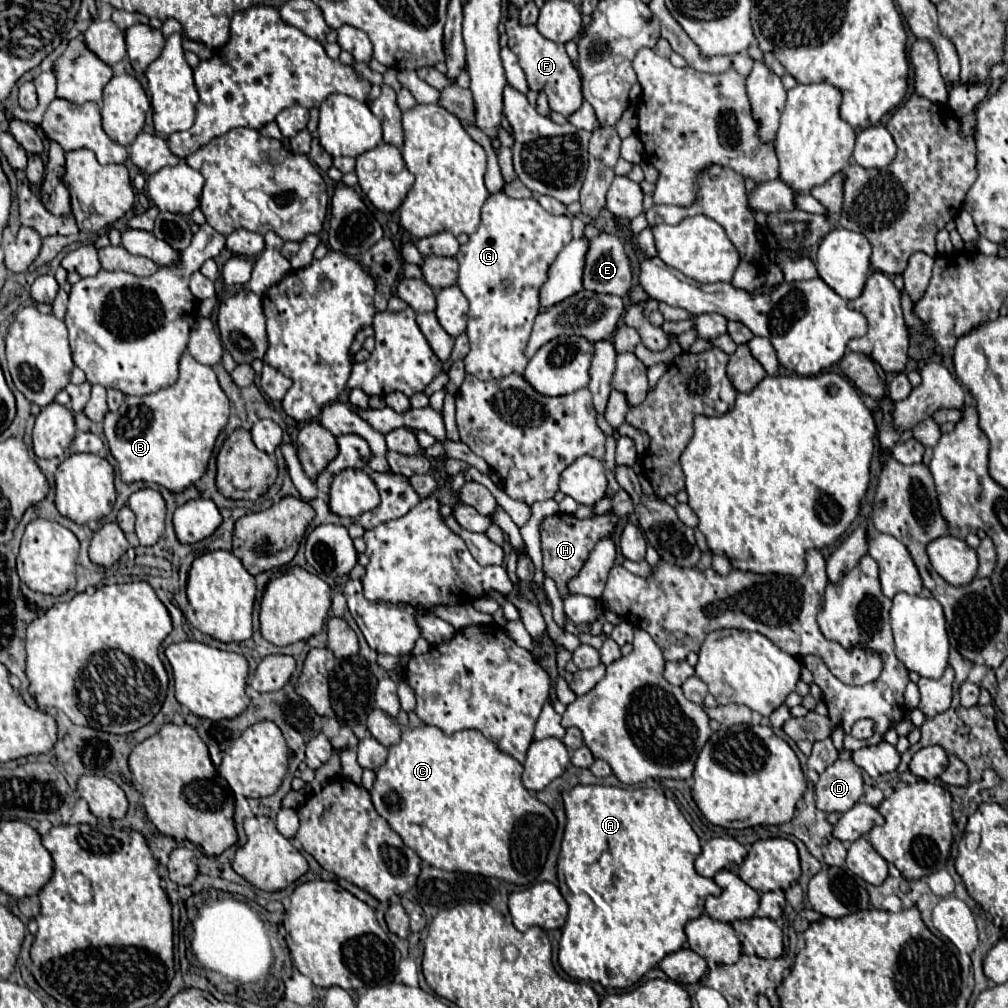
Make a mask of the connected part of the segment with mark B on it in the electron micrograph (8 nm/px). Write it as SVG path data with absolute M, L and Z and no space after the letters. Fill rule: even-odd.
M188 352L180 358L180 378L174 386L158 390L146 396L126 396L118 412L108 412L104 418L104 434L108 438L108 446L112 456L120 464L120 474L124 482L154 482L172 494L180 494L190 488L196 480L206 474L208 460L214 450L214 442L218 434L226 428L230 414L230 402L222 388L218 386L216 374L210 366L196 362Z

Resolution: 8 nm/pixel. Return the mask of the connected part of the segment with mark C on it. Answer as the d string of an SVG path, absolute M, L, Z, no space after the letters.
M424 724L424 726L402 732L400 744L390 746L390 756L388 756L386 764L376 772L376 782L374 782L374 788L372 788L370 794L372 794L372 802L376 806L376 812L398 832L398 836L404 840L404 844L408 848L412 848L430 866L440 868L440 870L450 870L450 872L468 872L468 874L494 876L494 878L500 878L500 880L506 880L506 882L512 882L512 884L518 884L518 886L528 886L528 884L536 882L536 878L538 878L538 874L540 874L540 870L546 862L546 854L552 846L558 822L556 822L556 816L552 814L552 810L522 786L522 782L520 782L522 770L524 768L516 758L498 750L498 746L494 742L490 742L480 730L460 730L452 736L446 736L436 726L426 726Z

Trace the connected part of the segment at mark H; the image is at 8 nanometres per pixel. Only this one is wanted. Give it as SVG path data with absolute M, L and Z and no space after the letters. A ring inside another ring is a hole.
M554 514L554 516L548 516L542 520L540 540L542 540L542 554L544 554L544 572L556 582L562 598L568 596L566 582L570 578L578 576L578 572L582 570L584 562L588 560L592 548L596 546L596 542L610 536L616 528L616 522L618 522L618 518L614 514L602 514L602 516L588 518L588 520L580 520L580 518L568 516L568 514Z

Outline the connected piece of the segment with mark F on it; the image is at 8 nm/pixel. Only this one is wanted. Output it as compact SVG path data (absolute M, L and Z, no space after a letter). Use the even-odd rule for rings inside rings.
M508 8L508 20L506 20L506 34L510 38L508 46L518 56L520 66L526 72L528 86L538 92L544 90L552 110L560 112L564 118L572 116L582 104L582 90L580 90L580 76L574 70L566 50L564 50L564 44L550 42L534 26L520 26L516 16L518 16L518 10Z

